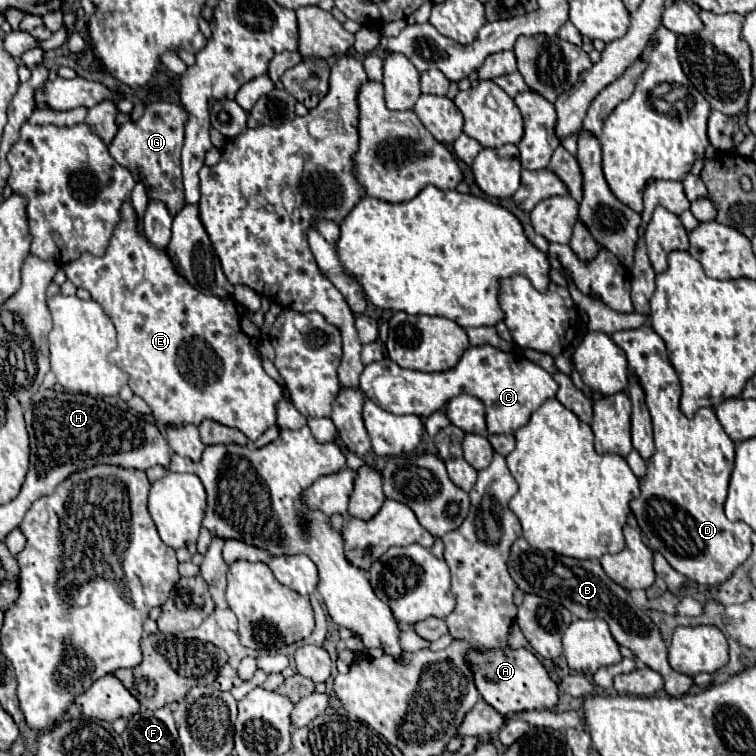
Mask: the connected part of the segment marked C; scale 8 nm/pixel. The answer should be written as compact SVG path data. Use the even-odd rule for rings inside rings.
M472 345L468 347L458 365L454 369L442 371L442 373L422 373L422 371L412 371L412 369L402 369L390 359L376 361L368 367L364 367L360 375L360 389L366 393L368 399L376 401L372 381L378 375L392 375L398 379L398 383L392 385L390 393L394 401L390 405L382 405L386 411L394 415L418 415L418 417L428 417L434 411L442 409L452 397L468 393L478 397L484 403L486 409L486 427L488 433L498 433L498 435L512 435L516 429L524 427L530 421L530 415L542 407L542 403L550 397L556 395L558 383L552 379L548 371L544 371L540 365L528 361L526 357L504 353L492 345Z

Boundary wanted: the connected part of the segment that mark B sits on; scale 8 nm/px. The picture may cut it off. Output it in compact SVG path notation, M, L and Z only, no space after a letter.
M520 537L512 545L508 569L510 569L512 579L524 593L534 593L534 595L558 601L564 607L568 607L572 615L576 615L578 619L586 619L590 617L590 613L594 617L602 617L608 623L618 645L628 647L644 665L648 665L650 669L662 675L664 691L670 697L682 697L690 691L692 677L674 671L668 663L668 657L666 657L668 647L662 639L660 627L650 619L650 615L644 609L634 605L630 593L624 587L608 579L608 575L602 571L598 561L590 561L590 559L580 561L580 559L556 555L552 551L536 551L534 547L526 543L524 537Z

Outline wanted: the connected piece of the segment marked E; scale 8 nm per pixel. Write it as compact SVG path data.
M132 205L124 207L124 219L120 221L120 227L116 227L104 257L84 253L62 269L66 277L76 287L84 287L112 319L118 333L118 347L108 359L130 375L128 387L148 403L160 425L184 427L200 425L204 419L210 419L240 429L250 441L256 441L268 429L268 423L270 427L276 425L276 403L282 389L262 369L258 357L260 331L250 321L252 313L234 301L204 295L180 277L168 255L154 249L146 237L136 233L136 213Z

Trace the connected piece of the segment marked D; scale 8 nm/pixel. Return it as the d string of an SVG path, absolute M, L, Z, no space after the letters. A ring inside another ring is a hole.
M642 325L638 329L630 331L616 331L612 333L612 341L626 353L628 357L628 367L630 373L638 379L638 383L644 389L646 395L646 405L652 417L654 425L654 443L656 443L656 453L650 457L646 477L639 479L640 497L630 503L640 529L648 535L650 545L658 549L664 559L684 577L698 585L720 585L730 575L740 567L752 553L752 529L746 523L740 521L730 521L724 515L724 499L726 499L726 489L728 489L728 479L732 473L732 463L734 463L734 443L730 443L726 433L712 433L712 409L700 409L692 419L688 419L680 411L680 379L676 369L672 367L668 359L668 351L660 335L652 331L650 325Z

